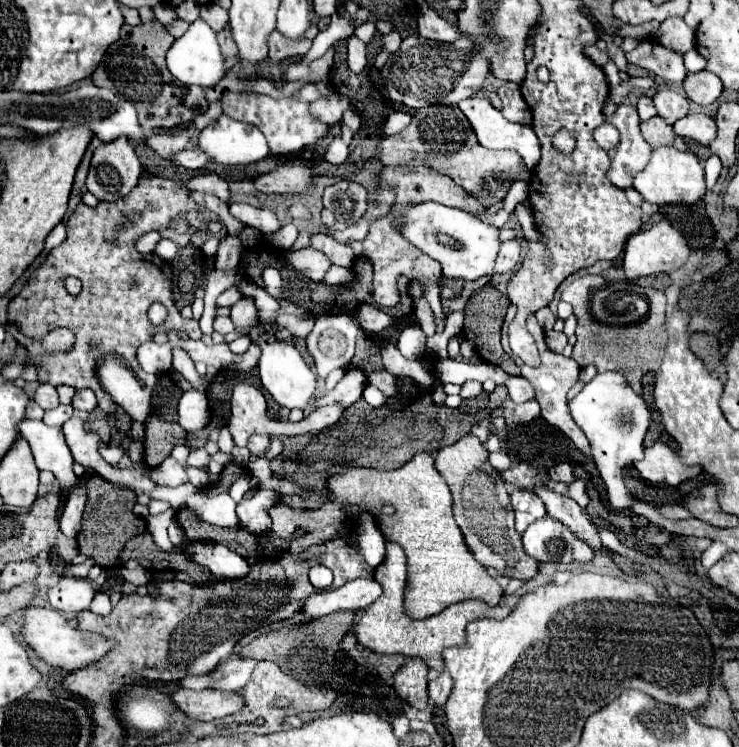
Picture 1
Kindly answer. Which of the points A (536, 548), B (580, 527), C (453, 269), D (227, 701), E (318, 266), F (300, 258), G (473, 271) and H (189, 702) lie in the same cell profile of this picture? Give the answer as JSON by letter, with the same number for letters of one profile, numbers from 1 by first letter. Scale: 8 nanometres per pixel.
{"A":1,"B":2,"C":3,"D":4,"E":5,"F":5,"G":3,"H":4}

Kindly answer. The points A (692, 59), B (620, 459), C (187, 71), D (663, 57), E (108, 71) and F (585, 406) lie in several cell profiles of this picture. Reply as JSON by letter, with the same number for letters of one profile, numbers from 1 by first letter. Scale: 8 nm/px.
{"A":1,"B":2,"C":3,"D":4,"E":5,"F":2}

